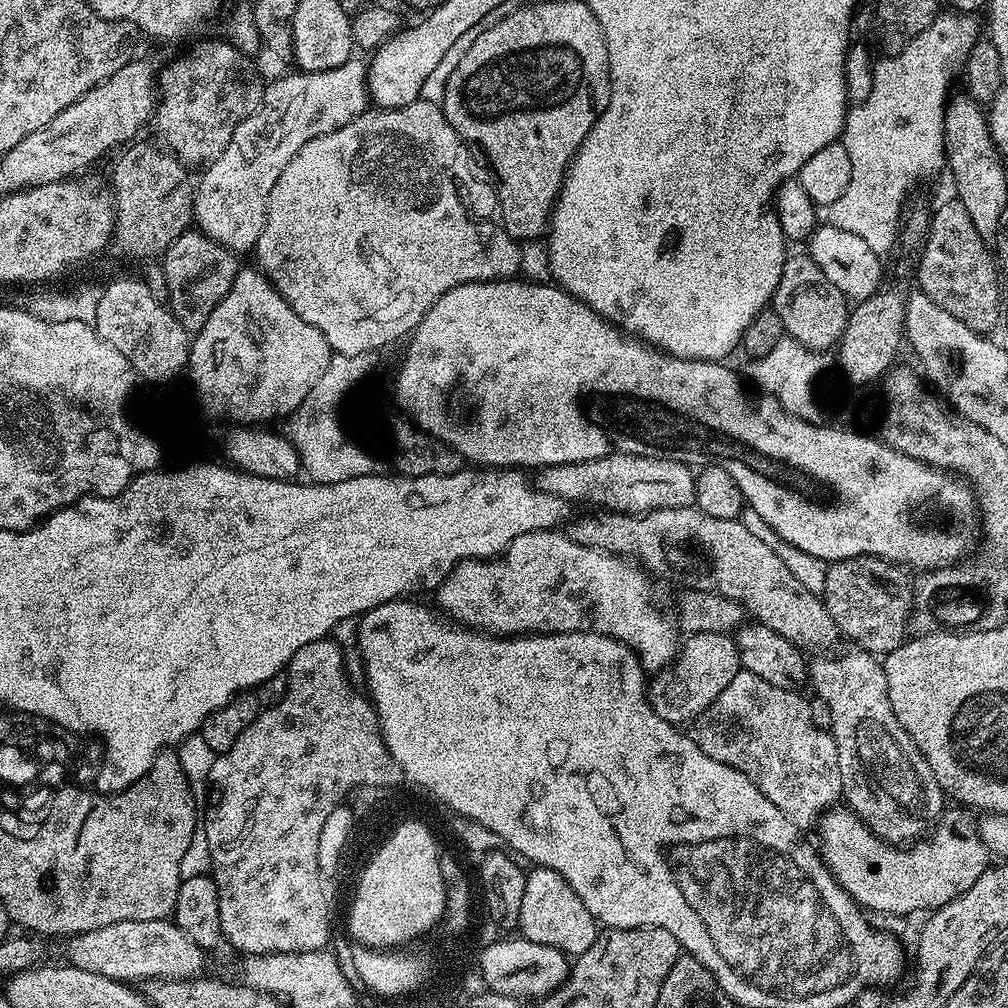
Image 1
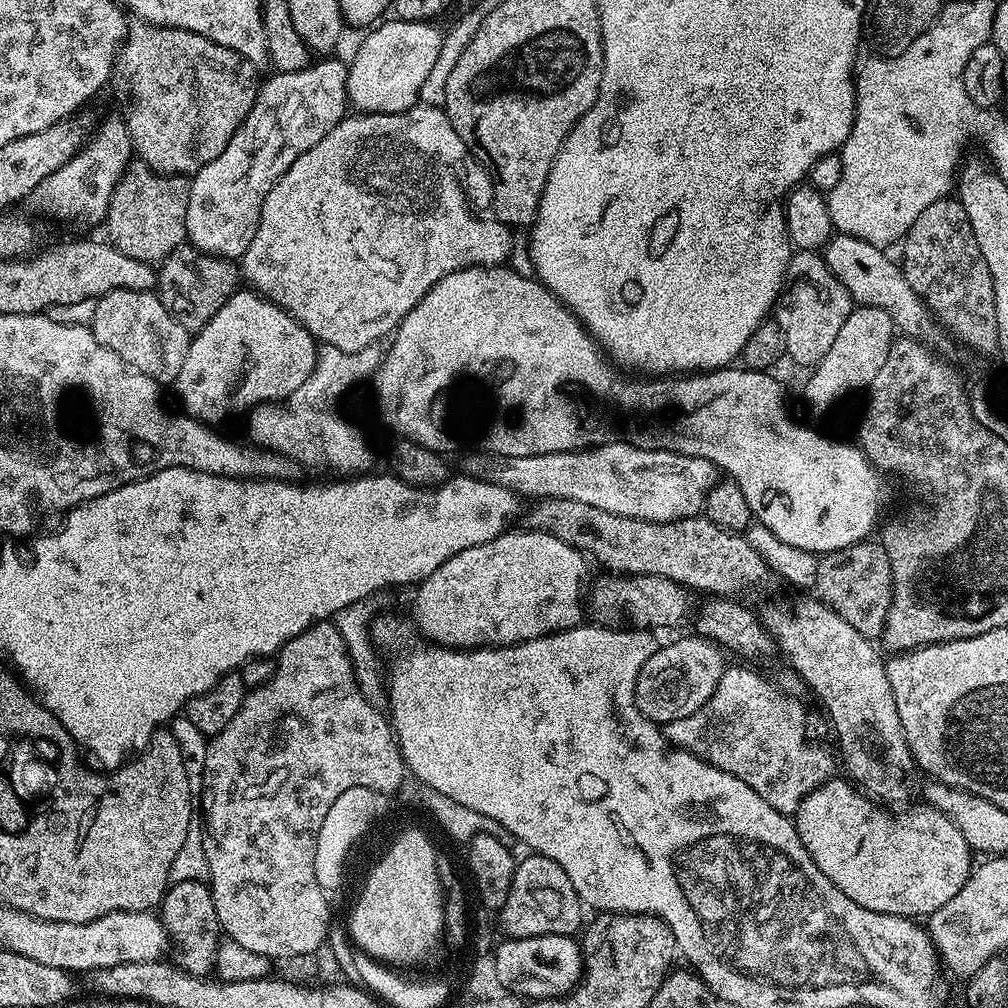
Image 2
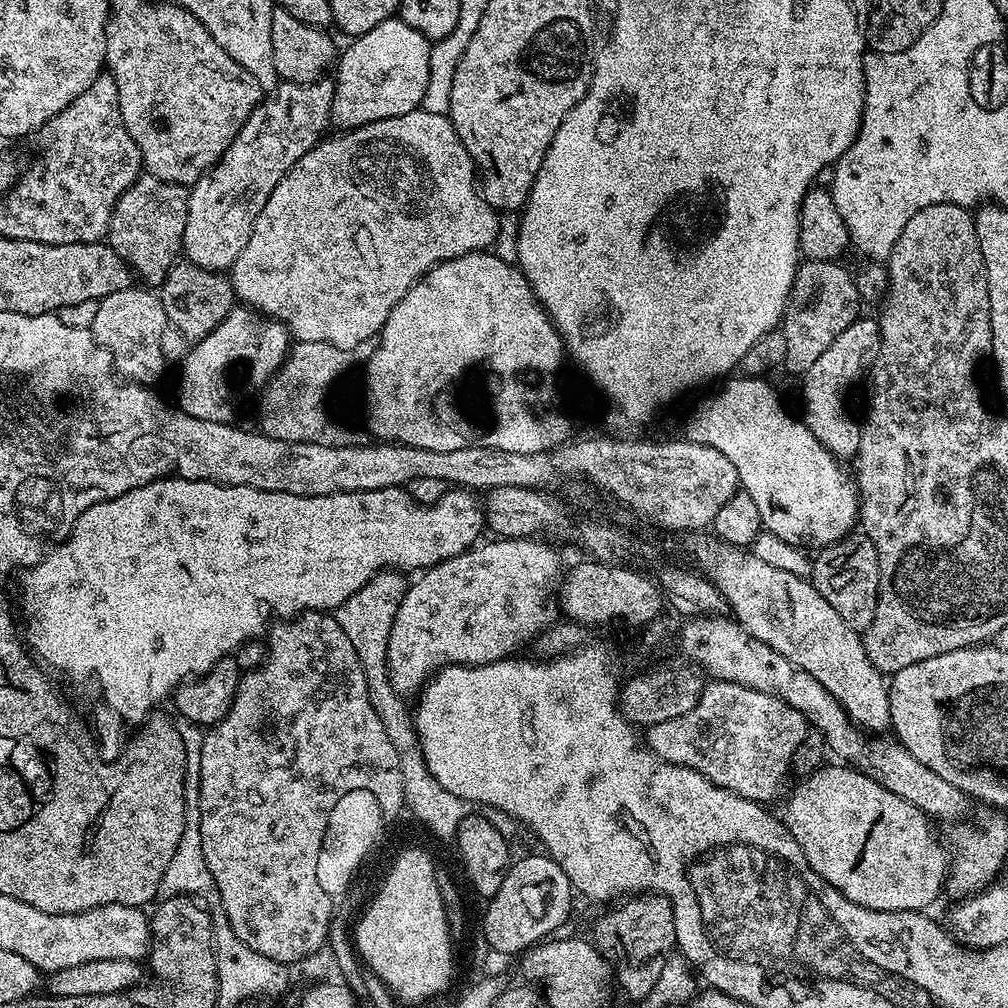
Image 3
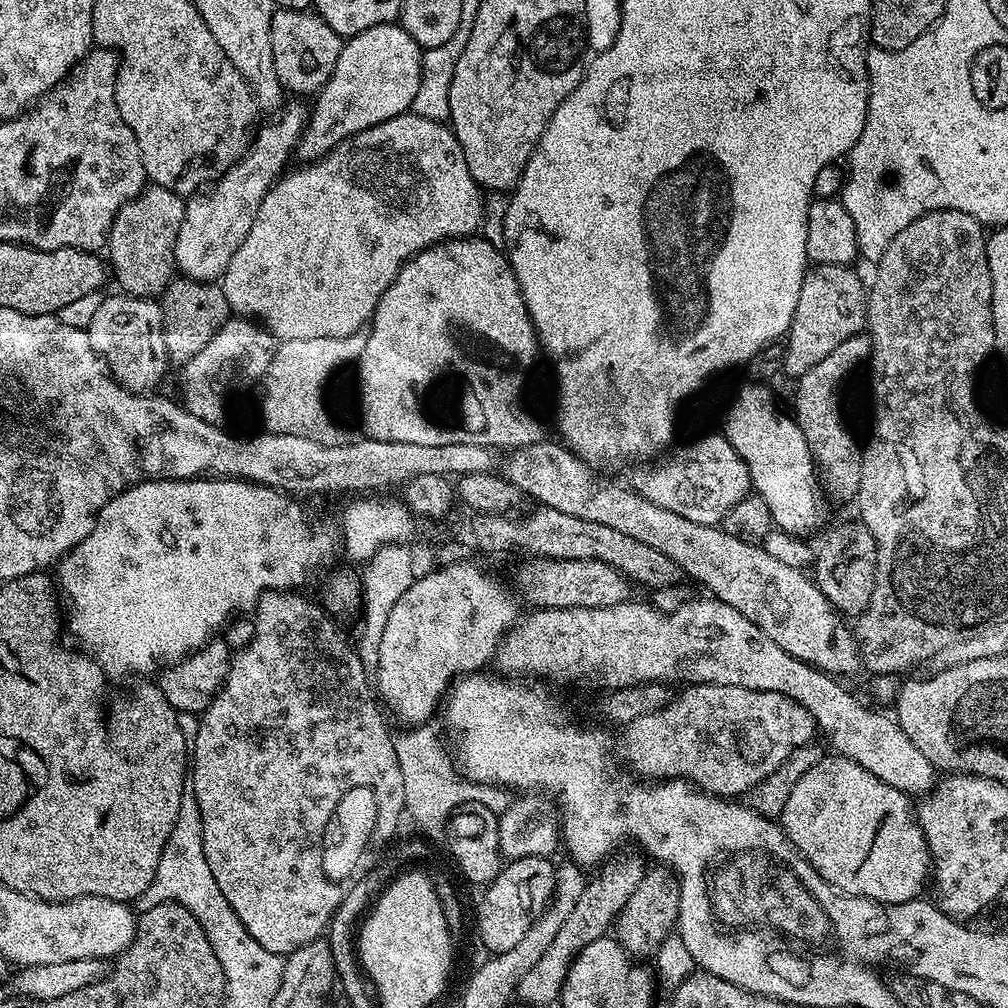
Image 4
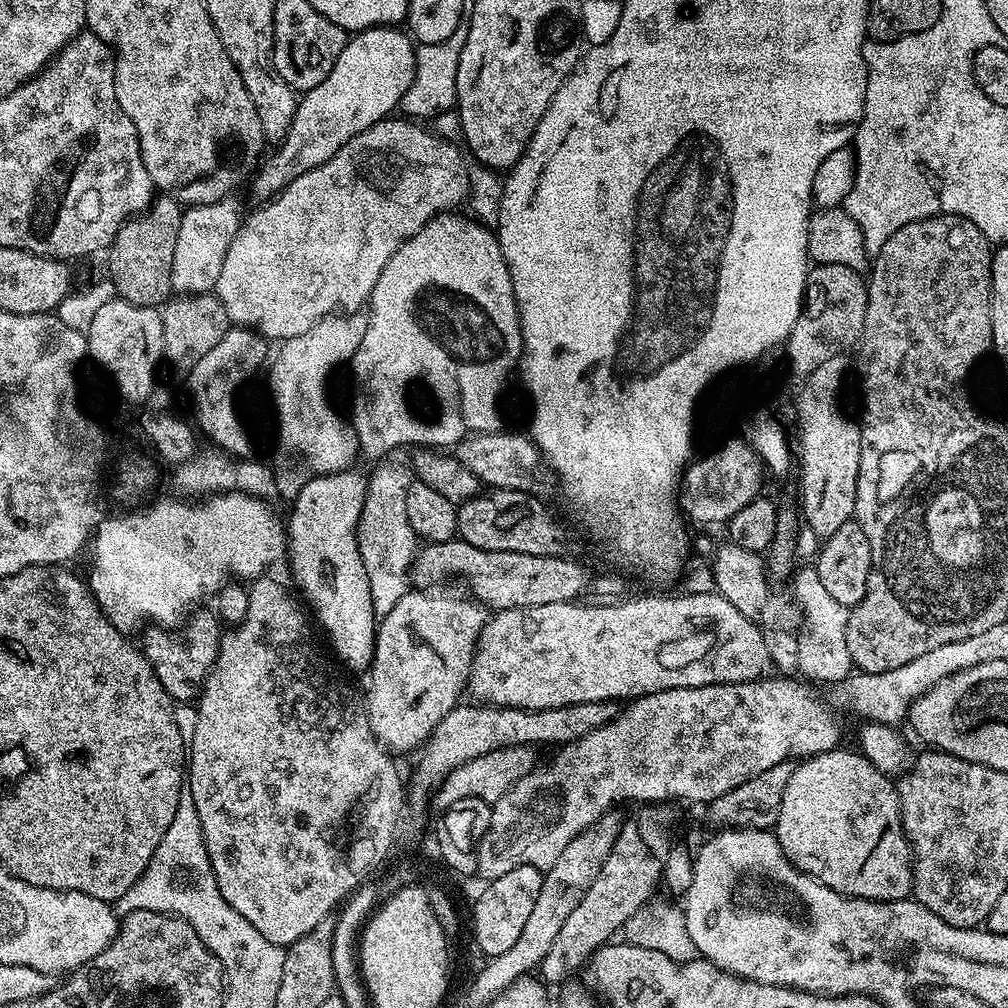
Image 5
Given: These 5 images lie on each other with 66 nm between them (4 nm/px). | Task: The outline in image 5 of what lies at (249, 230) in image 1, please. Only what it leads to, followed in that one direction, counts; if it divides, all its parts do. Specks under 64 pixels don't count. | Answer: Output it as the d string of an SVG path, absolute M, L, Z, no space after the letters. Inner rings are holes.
M230 195L213 204L194 204L183 209L178 243L174 245L173 293L200 296L215 289L218 274L222 274L222 266L226 262L226 250L230 250L230 242L234 242L242 223L242 211L236 199L235 195Z

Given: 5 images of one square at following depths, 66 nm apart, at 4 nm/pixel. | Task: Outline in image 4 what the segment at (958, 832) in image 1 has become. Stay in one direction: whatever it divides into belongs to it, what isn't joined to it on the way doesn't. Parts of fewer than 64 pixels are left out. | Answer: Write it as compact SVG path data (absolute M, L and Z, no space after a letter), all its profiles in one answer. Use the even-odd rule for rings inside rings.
M828 754L816 766L810 767L802 778L798 779L797 785L790 793L790 798L786 801L785 809L779 816L778 823L784 833L788 835L790 843L800 851L804 861L837 892L842 892L846 896L861 896L867 900L876 900L880 904L901 904L917 899L923 893L920 891L929 883L932 870L932 856L928 852L928 843L922 830L916 824L914 808L911 803L908 805L908 800L909 797L905 793L894 790L894 786L886 786L886 782L882 782L882 778L874 778L874 774L870 774L870 770L864 770L858 762L848 760L845 756Z

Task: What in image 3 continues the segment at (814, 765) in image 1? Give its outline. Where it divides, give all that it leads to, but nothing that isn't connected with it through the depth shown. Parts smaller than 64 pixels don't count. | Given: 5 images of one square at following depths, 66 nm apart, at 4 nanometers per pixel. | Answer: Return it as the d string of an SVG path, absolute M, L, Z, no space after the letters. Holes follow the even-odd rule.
M712 680L705 683L698 702L690 706L686 714L678 714L678 718L666 718L666 722L658 722L653 728L647 729L646 744L666 762L684 764L692 770L698 770L698 774L710 778L710 782L729 788L742 798L769 802L775 798L784 775L789 775L792 755L809 727L808 721L798 714L798 710L794 710L794 706L784 704L770 694L762 694L729 680Z

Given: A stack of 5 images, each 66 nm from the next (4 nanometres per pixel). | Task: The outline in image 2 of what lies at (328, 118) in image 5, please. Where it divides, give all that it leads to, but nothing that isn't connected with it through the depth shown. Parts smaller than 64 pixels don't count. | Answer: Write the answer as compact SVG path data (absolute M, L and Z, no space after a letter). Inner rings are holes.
M391 19L377 23L367 33L369 36L361 42L360 49L353 54L348 64L348 102L357 113L398 114L417 107L420 104L422 85L434 61L438 59L438 50L442 50L445 33L439 32L435 23L427 20Z

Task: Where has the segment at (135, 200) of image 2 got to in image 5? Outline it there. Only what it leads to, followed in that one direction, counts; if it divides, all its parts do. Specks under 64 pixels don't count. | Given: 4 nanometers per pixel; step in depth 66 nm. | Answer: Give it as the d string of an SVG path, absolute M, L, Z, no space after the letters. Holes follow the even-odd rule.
M160 194L146 211L130 217L118 230L111 248L107 249L106 257L108 256L107 275L114 282L119 299L154 308L163 305L163 300L173 295L174 245L178 243L181 215L180 201Z

